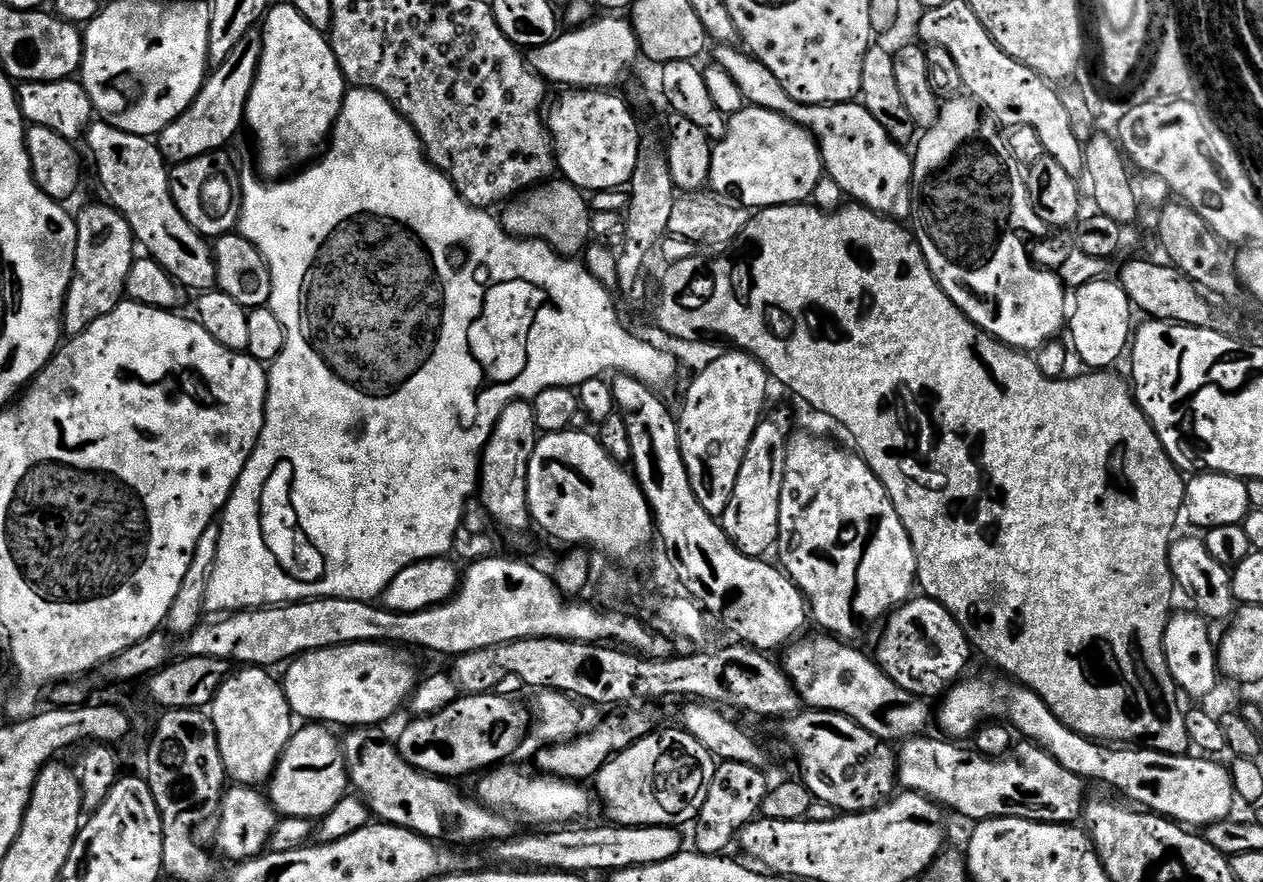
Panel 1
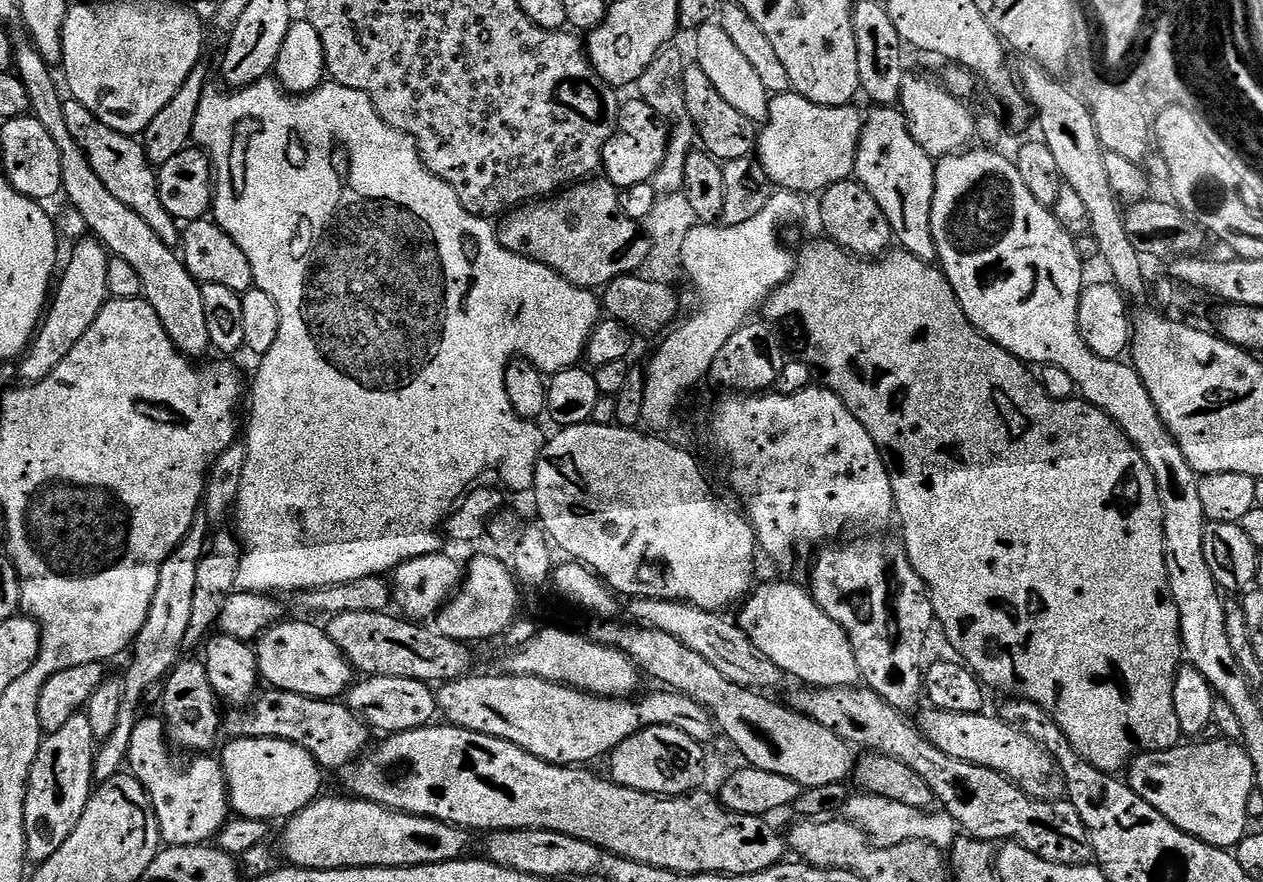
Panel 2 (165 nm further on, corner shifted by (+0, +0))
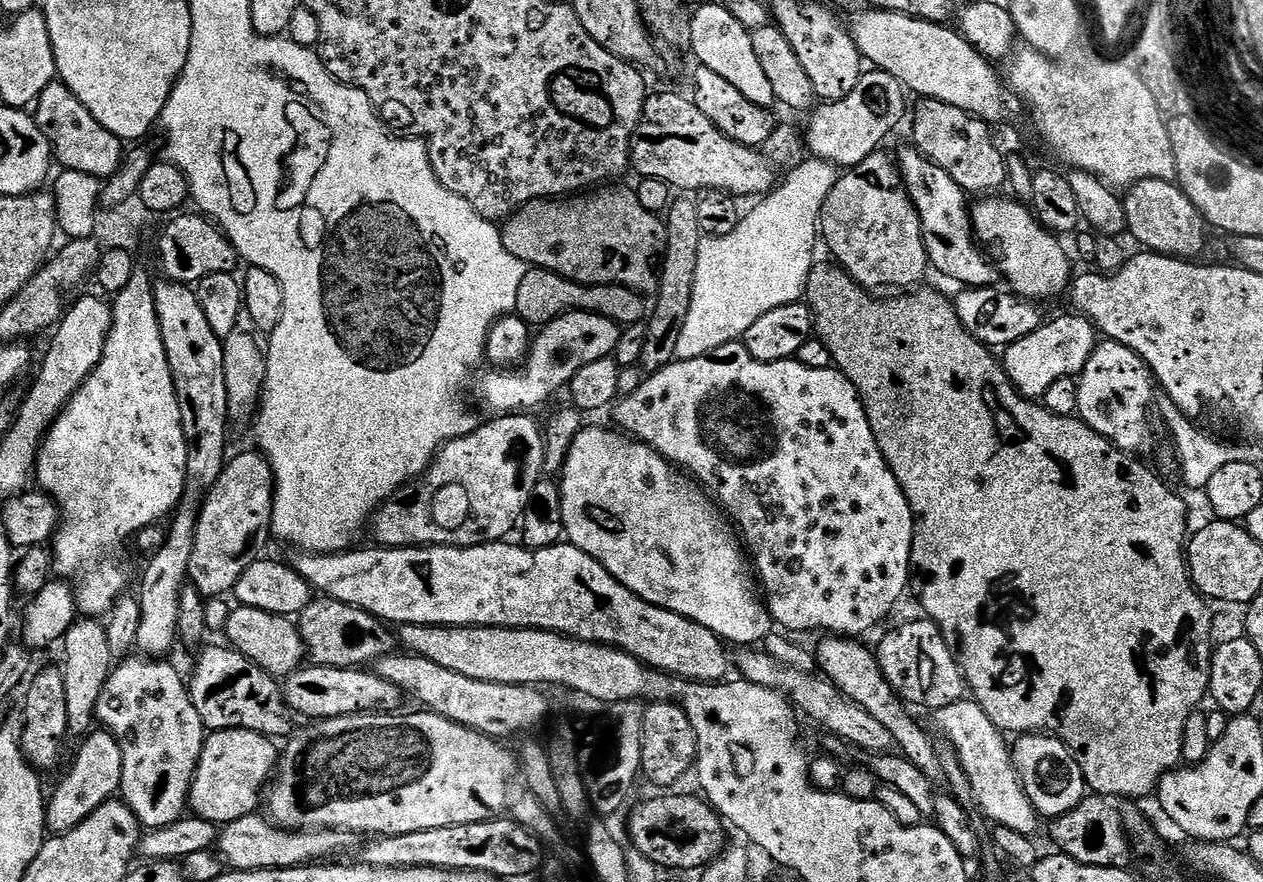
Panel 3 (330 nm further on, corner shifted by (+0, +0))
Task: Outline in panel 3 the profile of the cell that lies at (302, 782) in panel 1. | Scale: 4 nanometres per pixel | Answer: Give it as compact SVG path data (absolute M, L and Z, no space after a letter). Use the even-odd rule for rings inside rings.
M241 728L205 735L202 754L192 778L192 789L188 795L191 815L200 816L203 820L209 820L217 826L238 822L238 818L253 815L259 809L256 808L259 804L261 807L262 793L271 781L278 763L278 748L272 744L275 743L269 737Z

